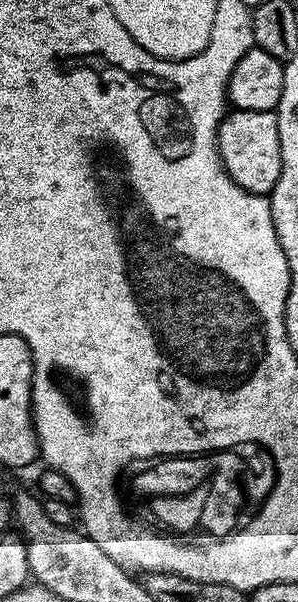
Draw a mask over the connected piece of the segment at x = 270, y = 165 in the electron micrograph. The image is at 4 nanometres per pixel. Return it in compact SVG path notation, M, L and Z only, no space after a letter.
M272 111L227 112L218 125L218 154L226 174L249 193L268 195L280 179L280 134L276 132L276 115Z

